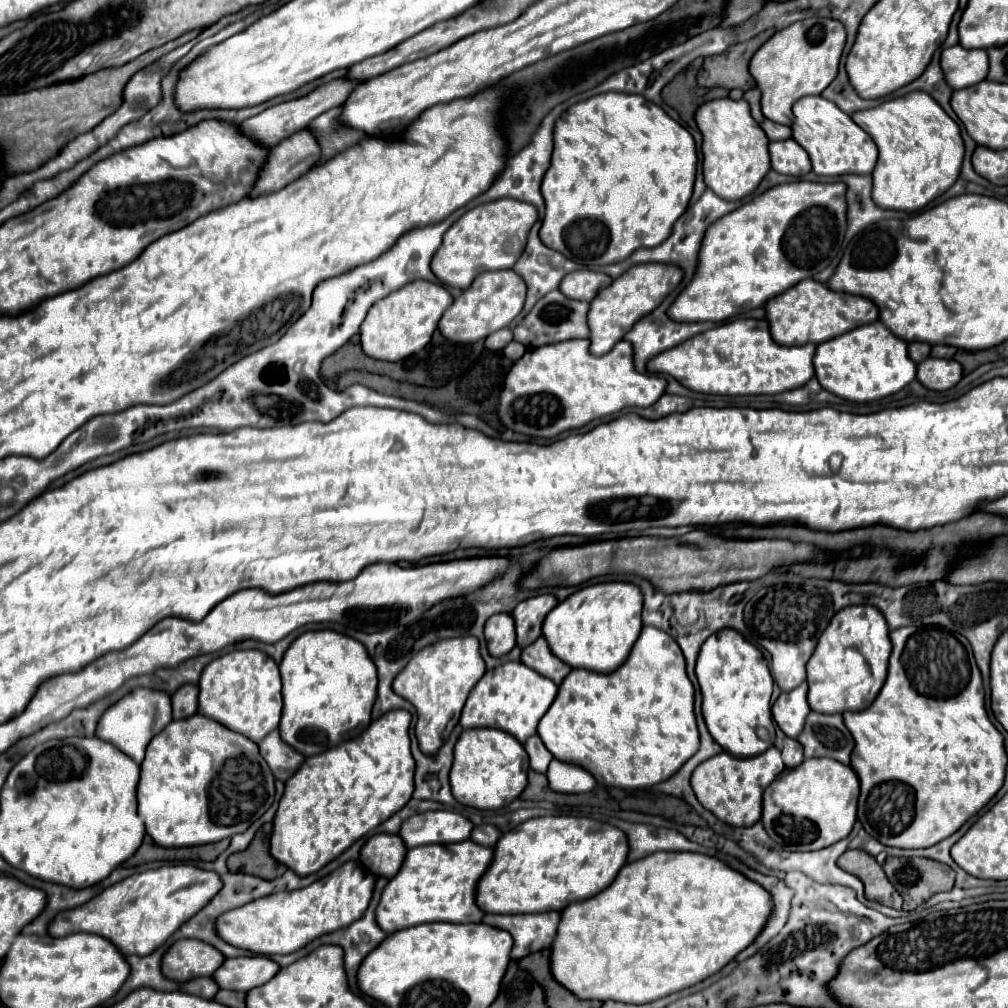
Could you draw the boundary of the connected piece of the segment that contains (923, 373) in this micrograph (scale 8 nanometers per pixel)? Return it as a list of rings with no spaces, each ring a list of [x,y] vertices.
[[[928,357],[918,363],[916,379],[932,391],[946,391],[952,389],[962,379],[962,365],[952,359],[936,359]]]

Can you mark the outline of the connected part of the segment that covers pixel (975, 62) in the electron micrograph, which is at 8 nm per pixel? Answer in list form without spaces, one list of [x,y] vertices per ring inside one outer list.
[[[960,45],[942,51],[940,59],[946,83],[952,89],[976,85],[988,75],[988,55],[982,49],[964,49]]]

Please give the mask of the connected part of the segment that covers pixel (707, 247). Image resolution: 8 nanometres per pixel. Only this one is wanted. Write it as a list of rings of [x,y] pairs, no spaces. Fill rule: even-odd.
[[[792,181],[766,189],[752,201],[738,207],[734,213],[720,217],[706,229],[706,239],[698,253],[698,273],[680,291],[670,305],[674,321],[726,321],[764,303],[798,281],[820,273],[838,253],[846,233],[846,185],[844,183],[814,183]]]

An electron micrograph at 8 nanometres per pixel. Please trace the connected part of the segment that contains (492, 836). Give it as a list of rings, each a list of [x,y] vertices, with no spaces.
[[[478,825],[472,829],[472,835],[470,835],[474,843],[486,845],[486,847],[494,847],[498,837],[500,837],[500,831],[494,825]]]

